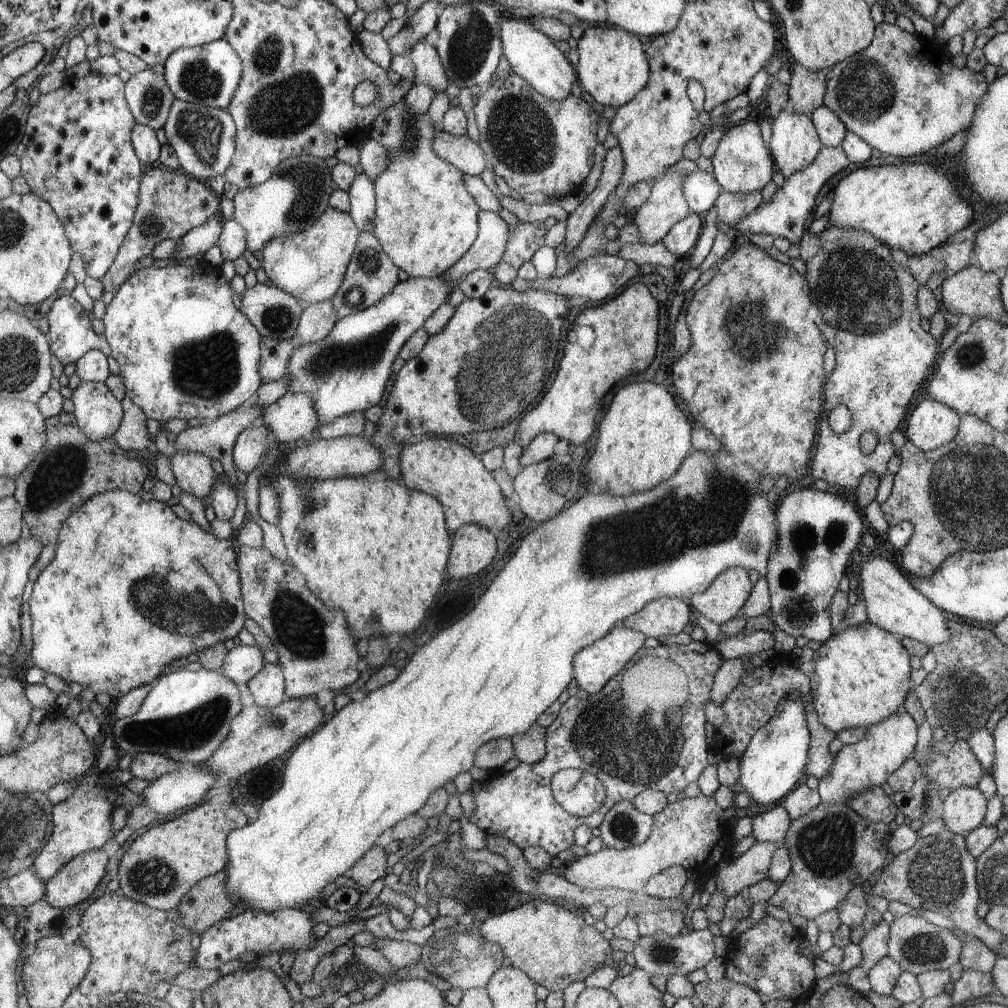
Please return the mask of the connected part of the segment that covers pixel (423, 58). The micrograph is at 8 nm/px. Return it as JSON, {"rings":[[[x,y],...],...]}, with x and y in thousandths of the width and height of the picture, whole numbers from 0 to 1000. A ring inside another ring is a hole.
{"rings":[[[422,40],[415,41],[404,57],[412,65],[411,82],[427,85],[432,93],[442,91],[445,83],[443,70],[432,45],[427,45]]]}

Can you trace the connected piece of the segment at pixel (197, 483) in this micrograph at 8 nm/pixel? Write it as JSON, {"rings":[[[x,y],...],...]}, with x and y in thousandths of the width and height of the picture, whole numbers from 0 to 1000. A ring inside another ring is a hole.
{"rings":[[[169,448],[170,465],[181,488],[202,494],[212,484],[208,453],[193,448]]]}

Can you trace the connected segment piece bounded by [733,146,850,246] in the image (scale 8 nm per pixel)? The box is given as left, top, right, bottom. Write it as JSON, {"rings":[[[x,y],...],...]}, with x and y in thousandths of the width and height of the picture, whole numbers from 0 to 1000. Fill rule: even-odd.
{"rings":[[[834,145],[831,146],[816,146],[816,149],[813,151],[812,157],[808,162],[804,163],[802,167],[786,173],[784,177],[780,179],[774,179],[772,188],[770,192],[766,194],[764,200],[756,200],[754,204],[738,214],[730,224],[727,224],[736,232],[752,232],[758,230],[758,232],[765,232],[767,235],[776,234],[776,236],[782,236],[786,242],[793,242],[796,240],[796,232],[800,230],[800,218],[804,216],[806,208],[810,206],[810,194],[812,190],[815,188],[815,185],[819,183],[819,179],[823,179],[829,171],[837,169],[843,161],[842,156]]]}

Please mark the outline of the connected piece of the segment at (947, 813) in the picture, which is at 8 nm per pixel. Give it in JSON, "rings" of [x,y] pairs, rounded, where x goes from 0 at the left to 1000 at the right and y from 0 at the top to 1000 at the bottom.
{"rings":[[[955,780],[944,783],[936,793],[935,813],[938,821],[958,831],[977,813],[979,794],[970,781]]]}

